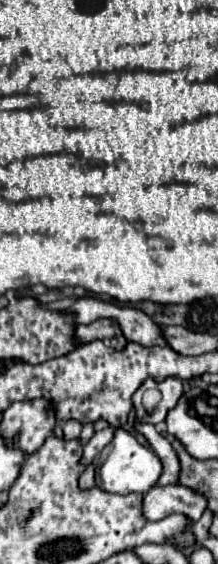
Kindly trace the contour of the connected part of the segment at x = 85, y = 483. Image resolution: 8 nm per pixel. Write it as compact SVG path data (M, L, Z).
M95 460L85 466L85 472L83 472L81 478L79 478L79 488L89 490L89 488L93 488L93 486L95 486Z

